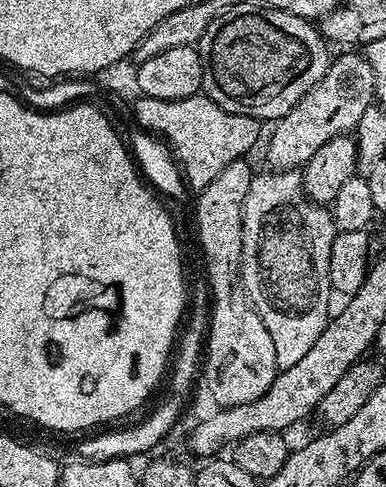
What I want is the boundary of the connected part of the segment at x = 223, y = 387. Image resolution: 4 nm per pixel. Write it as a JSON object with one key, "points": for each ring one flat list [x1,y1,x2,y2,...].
{"points":[[244,158,230,161,208,186,199,189,197,196,200,197,196,200,196,236,200,239,200,252,205,256,204,268,208,271,208,288,212,291,212,308,203,347,202,382,204,378,204,384,216,406,254,402,271,386,278,371,270,330,266,330,262,318,253,310,240,283,238,261,242,244,242,202,254,175,254,169,248,162]]}

